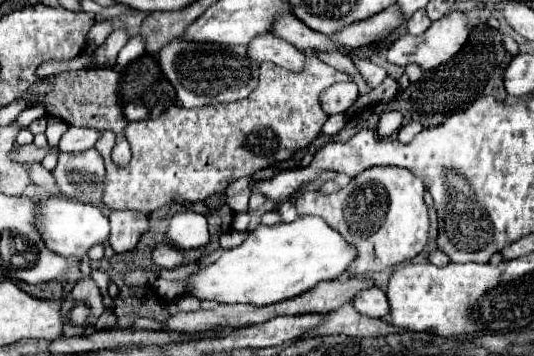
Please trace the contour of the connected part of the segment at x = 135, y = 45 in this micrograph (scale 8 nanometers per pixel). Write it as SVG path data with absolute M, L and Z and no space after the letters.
M136 35L136 37L132 37L124 47L122 47L122 51L118 53L118 65L120 67L124 67L124 65L128 65L128 61L134 61L136 57L140 57L144 53L144 41L142 41L142 37L140 35Z

